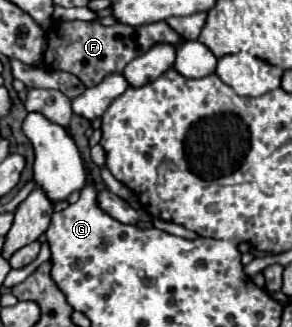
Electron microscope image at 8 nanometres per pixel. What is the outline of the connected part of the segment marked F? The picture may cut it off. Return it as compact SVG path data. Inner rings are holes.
M60 20L54 22L54 26L48 30L48 48L44 52L44 64L48 68L64 70L78 76L90 88L102 82L108 74L122 72L130 60L142 56L150 46L158 42L178 44L180 40L182 38L166 22L154 22L142 26L128 26L128 24L102 26L98 20L94 22Z

